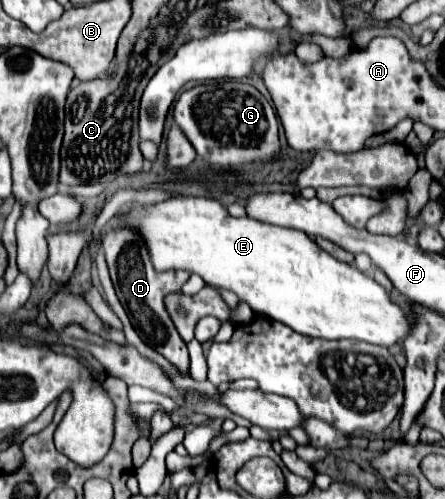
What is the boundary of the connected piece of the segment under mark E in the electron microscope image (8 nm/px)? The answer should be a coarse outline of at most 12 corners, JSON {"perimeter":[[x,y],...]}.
{"perimeter":[[179,196],[135,208],[155,270],[299,334],[391,348],[413,318],[301,230]]}

